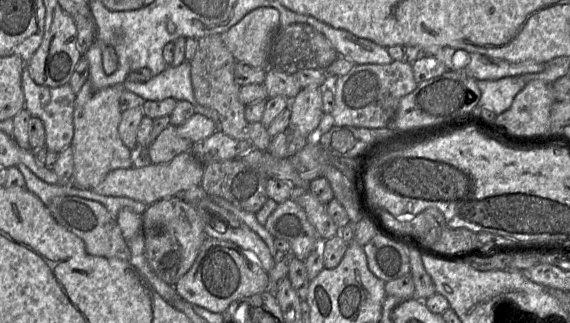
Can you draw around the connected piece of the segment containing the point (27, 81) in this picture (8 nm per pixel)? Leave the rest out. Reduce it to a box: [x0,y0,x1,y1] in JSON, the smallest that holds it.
[21,66,75,153]

